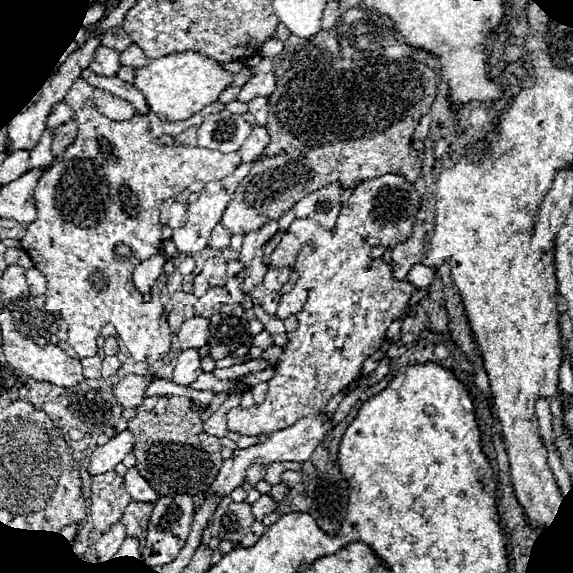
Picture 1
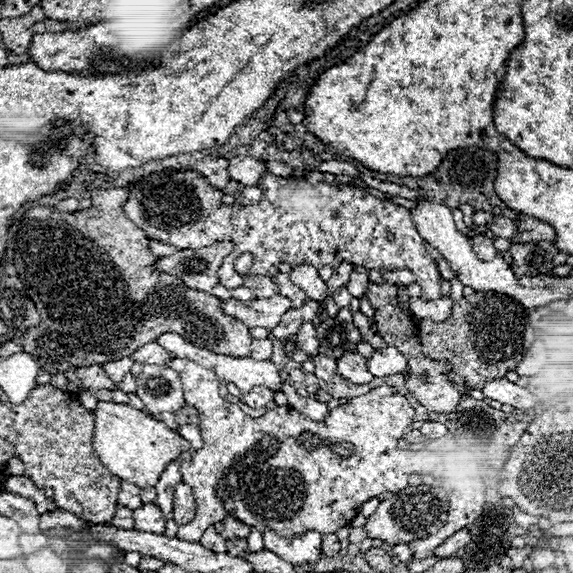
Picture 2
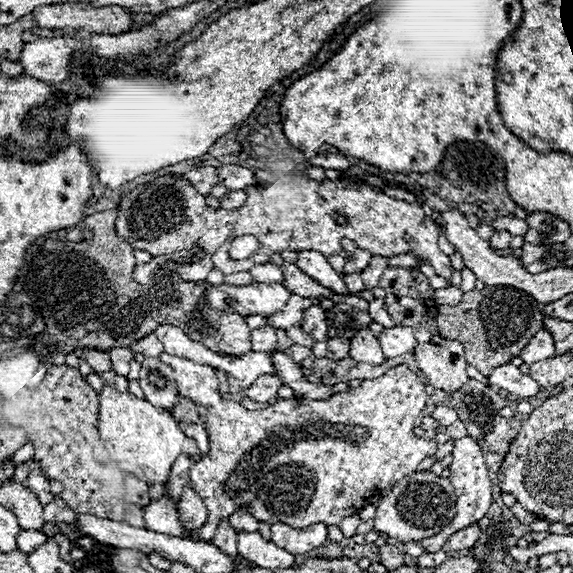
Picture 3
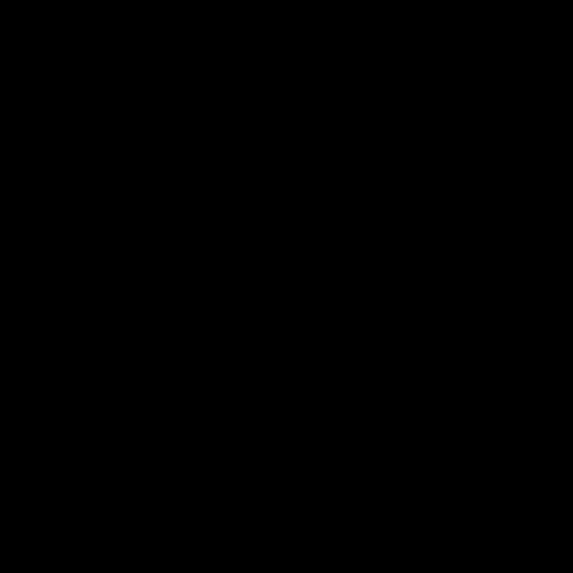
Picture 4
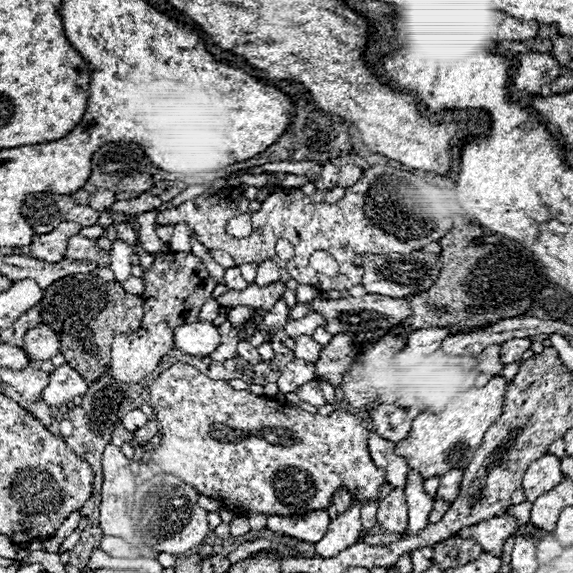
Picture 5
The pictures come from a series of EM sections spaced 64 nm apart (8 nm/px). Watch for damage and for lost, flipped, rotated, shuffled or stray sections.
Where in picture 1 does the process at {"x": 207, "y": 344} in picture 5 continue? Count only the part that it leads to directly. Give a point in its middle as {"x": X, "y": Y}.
{"x": 187, "y": 368}

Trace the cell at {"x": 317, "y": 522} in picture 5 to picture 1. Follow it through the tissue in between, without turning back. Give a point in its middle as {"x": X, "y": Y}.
{"x": 14, "y": 201}

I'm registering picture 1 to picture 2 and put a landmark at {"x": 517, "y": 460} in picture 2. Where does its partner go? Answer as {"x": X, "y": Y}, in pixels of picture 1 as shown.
{"x": 46, "y": 427}

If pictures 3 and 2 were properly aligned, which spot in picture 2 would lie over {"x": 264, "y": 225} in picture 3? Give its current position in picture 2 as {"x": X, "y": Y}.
{"x": 265, "y": 240}

